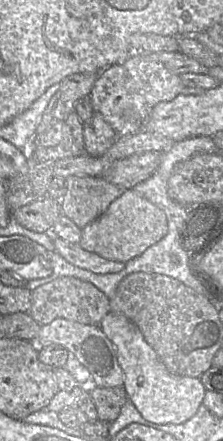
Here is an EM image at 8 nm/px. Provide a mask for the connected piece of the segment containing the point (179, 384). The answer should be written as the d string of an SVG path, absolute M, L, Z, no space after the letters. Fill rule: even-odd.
M109 311L99 324L106 337L112 342L119 366L124 374L124 390L141 416L155 424L181 424L191 419L203 402L206 390L200 378L179 376L170 373L159 360L154 349L145 341L139 328L121 313Z

